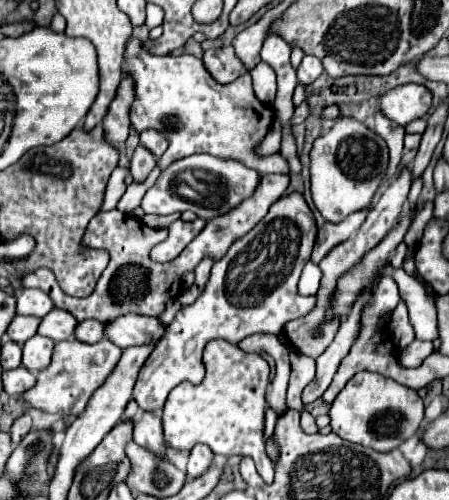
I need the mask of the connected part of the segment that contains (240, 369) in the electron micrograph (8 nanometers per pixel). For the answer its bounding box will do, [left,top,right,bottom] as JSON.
[163,340,274,484]

